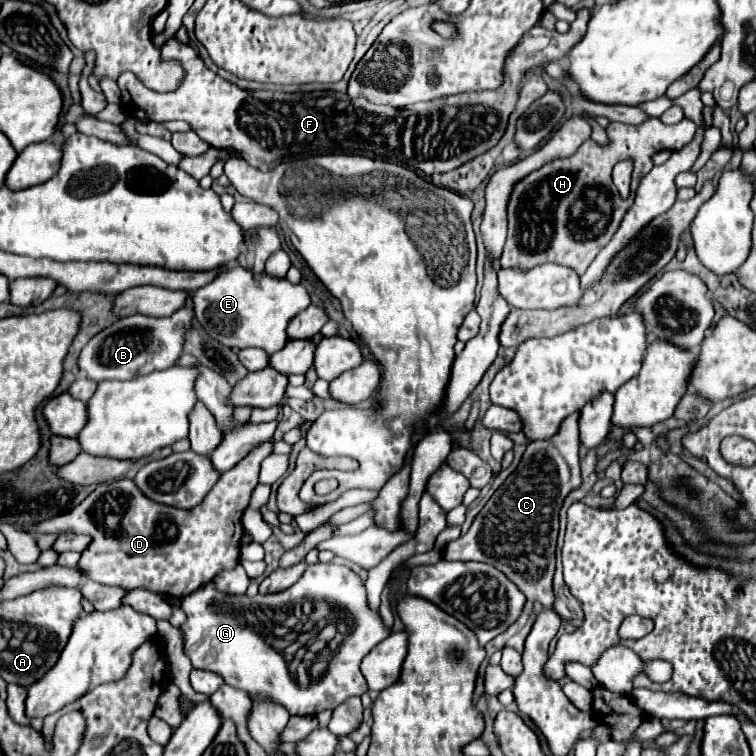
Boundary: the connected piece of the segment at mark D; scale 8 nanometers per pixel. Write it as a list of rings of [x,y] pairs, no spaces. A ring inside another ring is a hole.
[[[272,441],[266,445],[258,445],[258,449],[250,451],[234,469],[220,475],[218,483],[212,487],[212,491],[202,499],[200,505],[196,505],[190,511],[176,509],[158,501],[148,499],[132,479],[116,479],[98,485],[78,507],[74,507],[70,513],[64,513],[62,517],[46,519],[38,525],[34,525],[32,533],[86,533],[92,537],[90,545],[82,551],[78,567],[84,571],[88,579],[104,583],[104,585],[118,585],[124,589],[148,589],[154,593],[170,595],[170,597],[184,597],[186,593],[194,593],[196,589],[210,583],[218,573],[232,571],[238,565],[240,557],[240,539],[244,533],[242,527],[242,513],[248,505],[250,493],[258,483],[258,471],[262,459],[266,459],[272,453]]]

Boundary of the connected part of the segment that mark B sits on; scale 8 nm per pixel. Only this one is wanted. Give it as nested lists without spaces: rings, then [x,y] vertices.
[[[182,307],[174,315],[160,317],[160,319],[142,317],[142,315],[118,319],[116,323],[102,329],[98,335],[94,335],[84,345],[84,349],[80,351],[80,357],[78,357],[78,367],[80,367],[80,371],[86,373],[88,379],[92,379],[96,383],[106,381],[106,379],[126,381],[132,377],[134,379],[144,377],[152,371],[168,369],[174,365],[174,361],[182,353],[184,333],[186,333],[186,329],[190,329],[192,317],[194,317],[192,309]]]

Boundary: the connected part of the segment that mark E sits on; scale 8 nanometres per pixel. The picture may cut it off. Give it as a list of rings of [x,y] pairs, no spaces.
[[[236,263],[200,287],[192,299],[196,319],[210,337],[228,347],[258,347],[266,353],[274,353],[286,345],[288,321],[310,305],[310,295],[302,285],[292,285],[288,279],[266,273],[256,275]]]

